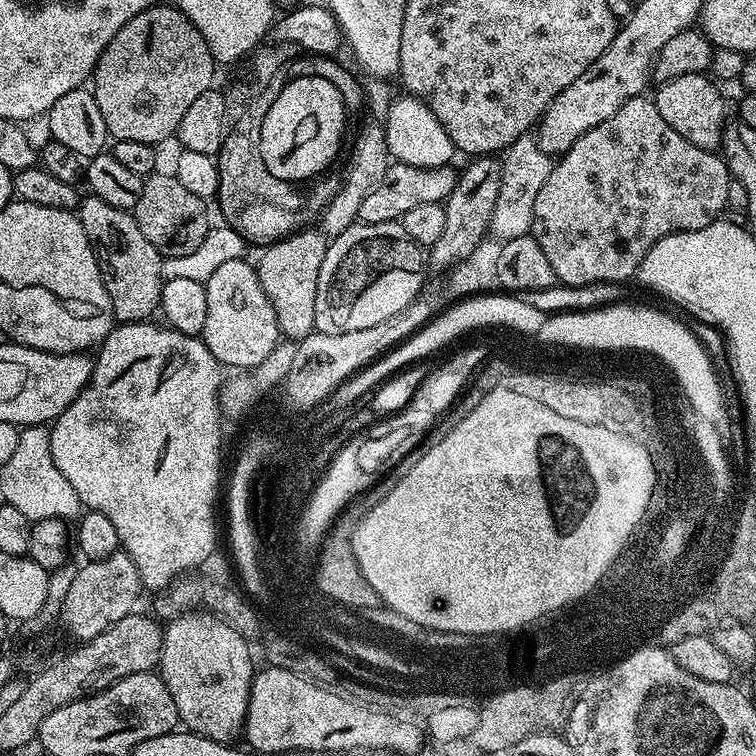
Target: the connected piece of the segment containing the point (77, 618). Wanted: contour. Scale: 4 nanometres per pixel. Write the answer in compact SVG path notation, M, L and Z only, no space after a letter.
M123 550L110 558L90 560L76 568L70 582L70 591L64 595L60 604L59 623L73 636L73 641L83 642L102 634L110 626L122 622L122 618L137 611L136 603L140 600L142 585L134 562Z

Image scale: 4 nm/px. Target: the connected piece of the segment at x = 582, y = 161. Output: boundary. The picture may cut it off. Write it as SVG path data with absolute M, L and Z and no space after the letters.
M641 94L630 98L622 106L618 106L618 110L614 110L614 114L610 114L610 118L606 118L606 122L598 122L598 126L594 126L594 130L586 130L586 134L582 134L578 138L578 142L574 142L574 146L570 146L570 150L563 153L553 163L550 178L546 178L542 190L538 190L538 198L534 202L534 218L530 235L536 239L538 246L542 246L547 260L550 261L550 270L554 270L560 284L568 284L573 288L598 282L621 282L620 280L628 280L631 276L633 279L639 273L642 258L646 258L648 251L662 238L675 232L702 230L706 226L710 226L710 222L719 220L725 215L728 208L730 173L723 155L719 151L702 150L698 146L694 146L694 142L686 142L686 138L682 138L682 134L678 134L678 130L674 130L674 126L670 126L670 122L666 122L666 118L662 118L662 114L658 114L655 99L648 97L647 100L646 97L647 95Z

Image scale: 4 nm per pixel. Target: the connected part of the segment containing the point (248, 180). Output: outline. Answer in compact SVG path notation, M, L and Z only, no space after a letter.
M228 152L224 160L216 156L218 190L214 200L220 203L223 223L233 228L249 245L267 246L307 229L311 225L308 223L312 219L313 223L323 213L340 189L340 180L332 174L313 179L307 186L297 186L274 178L256 156L252 156L252 160L236 160L236 156L248 156L248 152Z

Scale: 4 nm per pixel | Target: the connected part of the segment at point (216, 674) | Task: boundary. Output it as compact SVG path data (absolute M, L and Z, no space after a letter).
M207 610L182 612L167 621L158 671L166 682L166 690L170 690L174 698L174 706L178 706L180 724L187 731L204 736L214 744L232 744L241 739L254 675L252 652L248 649L248 644L249 641L242 634L238 634L234 626Z

